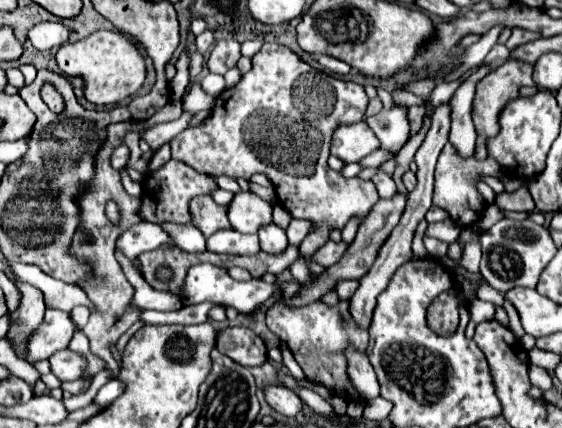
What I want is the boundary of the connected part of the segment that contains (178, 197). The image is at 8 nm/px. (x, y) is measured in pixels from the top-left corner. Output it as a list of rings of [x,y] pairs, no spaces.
[[[170,159],[161,169],[151,173],[144,184],[146,194],[143,197],[143,206],[141,206],[140,215],[146,222],[152,224],[192,224],[190,212],[188,212],[188,204],[194,196],[200,194],[212,194],[218,184],[212,176],[208,174],[200,174],[194,168],[184,164],[183,162]]]

